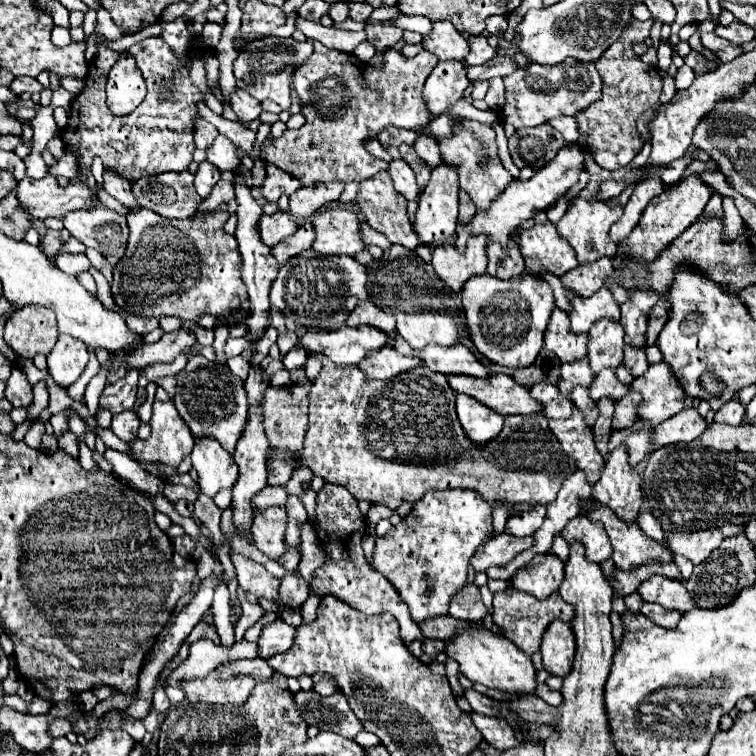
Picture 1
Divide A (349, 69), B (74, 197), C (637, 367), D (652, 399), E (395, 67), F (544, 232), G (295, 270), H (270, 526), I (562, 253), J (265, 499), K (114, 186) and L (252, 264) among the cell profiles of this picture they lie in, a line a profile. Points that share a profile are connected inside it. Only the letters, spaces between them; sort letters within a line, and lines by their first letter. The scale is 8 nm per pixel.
A E
B
C
D
F I
G
H
J
K
L

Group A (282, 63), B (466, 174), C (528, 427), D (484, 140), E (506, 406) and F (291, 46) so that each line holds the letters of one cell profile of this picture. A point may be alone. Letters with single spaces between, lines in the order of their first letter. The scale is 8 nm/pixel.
A F
B D
C
E

